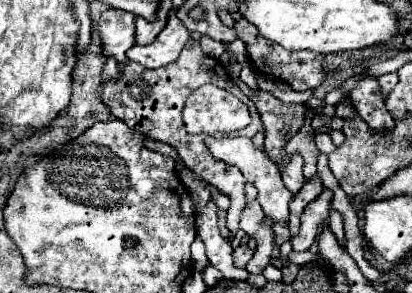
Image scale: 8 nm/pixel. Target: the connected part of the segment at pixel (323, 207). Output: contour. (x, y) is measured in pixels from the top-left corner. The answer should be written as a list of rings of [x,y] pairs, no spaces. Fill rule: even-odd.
[[[324,189],[312,203],[304,207],[304,213],[300,215],[300,231],[290,239],[294,251],[308,251],[310,245],[314,243],[320,225],[328,219],[332,203],[332,191]]]

